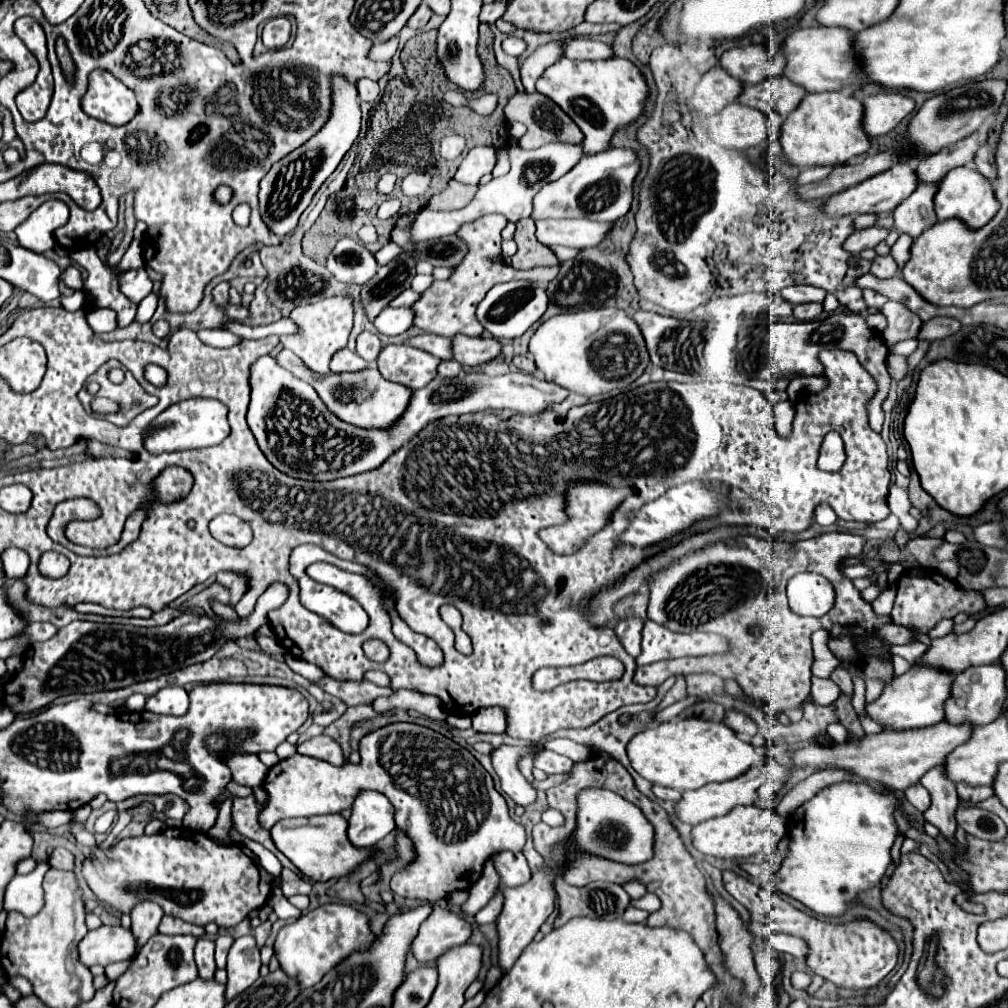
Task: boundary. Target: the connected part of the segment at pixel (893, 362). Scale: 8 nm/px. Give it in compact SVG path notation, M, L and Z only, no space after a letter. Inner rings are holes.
M892 354L888 355L887 369L894 380L902 380L908 373L908 363L906 357Z

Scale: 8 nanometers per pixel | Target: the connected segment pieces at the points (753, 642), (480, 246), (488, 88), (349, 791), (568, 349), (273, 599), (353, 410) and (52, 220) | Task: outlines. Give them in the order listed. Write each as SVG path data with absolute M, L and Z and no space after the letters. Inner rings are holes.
M849 532L821 534L795 546L779 542L769 544L767 540L745 536L741 542L719 542L681 558L649 580L649 620L675 632L715 632L727 638L729 652L637 667L635 682L643 686L659 686L669 676L711 672L723 680L737 680L747 698L769 704L775 712L801 708L801 702L809 696L809 670L813 664L811 634L815 630L827 630L831 638L849 636L853 642L865 644L869 638L879 638L879 628L891 622L889 616L877 616L871 604L861 598L861 592L853 582L841 572L841 562L845 558L861 556L863 546L865 538ZM803 570L821 574L833 584L837 592L835 608L829 611L833 614L827 613L820 618L801 617L789 610L785 584L791 576ZM753 624L755 628L761 628L761 632L753 634Z
M489 214L485 218L479 218L477 222L461 226L457 232L469 246L469 254L465 260L453 270L453 276L449 280L435 280L429 290L423 292L421 300L413 304L415 310L415 326L419 326L425 332L439 334L439 336L453 336L453 334L465 334L465 336L481 336L483 326L475 316L477 304L485 298L485 294L501 282L511 280L529 280L529 282L545 282L549 284L557 274L559 266L545 266L545 268L531 268L531 270L517 270L513 266L493 264L493 258L501 253L501 232L507 225L507 218L501 218L501 214Z
M489 24L479 26L479 48L477 48L477 54L485 68L485 80L479 90L465 92L465 96L481 96L487 92L495 94L499 98L499 104L491 116L477 116L475 112L471 112L465 106L455 108L455 106L449 106L447 102L443 102L443 94L447 90L455 90L455 84L449 82L449 78L445 76L445 70L441 68L439 58L435 56L437 54L435 38L437 38L437 30L429 30L429 32L421 32L421 34L413 36L411 40L407 40L407 44L401 52L401 64L405 68L405 78L395 76L387 82L385 94L369 118L367 134L365 134L365 138L361 138L357 142L357 158L347 176L345 186L339 192L335 192L333 196L329 196L321 216L305 232L303 250L317 264L325 264L325 260L331 254L337 240L341 240L345 236L357 238L357 230L363 224L373 224L377 228L377 234L379 234L377 246L383 246L389 242L389 232L393 230L395 220L387 220L387 222L377 220L377 208L383 202L383 198L387 198L377 192L377 182L381 178L377 170L381 164L389 164L389 172L405 170L405 174L409 174L415 170L415 166L419 168L419 154L421 154L421 172L429 172L433 176L433 180L431 180L429 190L423 194L425 198L415 198L415 200L401 198L401 202L403 202L401 212L413 212L413 210L423 208L433 194L441 192L459 168L461 158L445 160L439 156L439 142L443 136L455 132L459 136L465 136L467 142L475 142L475 146L493 146L493 148L509 146L503 108L505 108L505 102L509 102L509 98L517 90L515 90L513 76L505 68L497 66L497 62L495 62L493 32L489 30Z
M399 722L367 734L361 742L361 762L357 766L345 762L345 766L333 768L319 758L293 754L269 770L263 782L267 800L259 812L259 824L265 830L283 818L343 812L351 808L359 790L383 792L389 798L396 827L411 838L417 852L403 872L393 874L391 890L399 896L419 898L433 904L431 916L421 924L413 942L413 956L421 964L437 960L445 950L465 944L471 938L471 924L447 910L447 906L437 904L445 902L451 892L461 890L459 882L465 882L465 876L471 886L471 872L477 868L481 874L481 868L491 854L523 850L527 840L525 828L511 820L505 798L493 788L491 774L475 760L475 756L443 734L417 724Z
M593 308L553 316L531 336L529 352L545 380L583 396L625 388L645 372L645 366L649 366L649 354L637 324L617 308Z
M273 584L259 598L253 614L249 618L227 620L223 616L193 616L183 612L175 620L157 628L137 628L123 624L91 624L91 622L71 622L59 630L59 634L47 642L33 644L25 652L25 670L15 674L13 682L21 682L19 694L5 686L5 702L13 712L33 712L51 704L55 698L73 692L99 692L125 688L135 682L151 680L161 674L175 672L179 668L205 662L213 658L225 642L253 636L253 632L268 623L268 612L279 608L287 598L287 588L283 584Z
M281 350L275 360L283 368L293 372L297 378L311 384L317 390L323 404L339 420L349 422L349 424L353 424L357 428L363 428L363 430L389 430L403 416L403 412L409 406L411 394L413 394L411 388L385 380L377 368L365 368L365 370L359 370L359 372L341 372L341 374L319 376L319 374L313 374L301 360L297 360L291 350Z
M47 200L23 224L15 228L17 240L23 248L45 252L55 246L55 230L69 218L69 208L61 200Z

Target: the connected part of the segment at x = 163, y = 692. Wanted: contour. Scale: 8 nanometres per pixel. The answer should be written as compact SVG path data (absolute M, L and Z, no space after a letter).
M165 686L165 688L161 688L145 704L145 710L149 710L149 712L173 714L173 716L185 714L187 708L189 708L187 692L185 692L185 688L179 688L179 686Z

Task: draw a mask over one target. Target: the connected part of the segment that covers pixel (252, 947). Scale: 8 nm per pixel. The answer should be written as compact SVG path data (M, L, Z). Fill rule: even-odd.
M253 936L237 938L235 944L229 950L227 960L227 1000L233 1000L239 992L249 988L259 978L261 958L259 948L255 944Z

